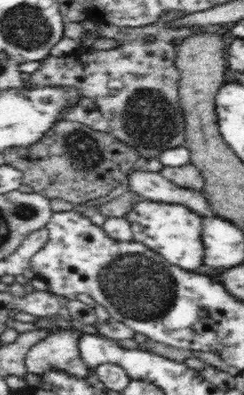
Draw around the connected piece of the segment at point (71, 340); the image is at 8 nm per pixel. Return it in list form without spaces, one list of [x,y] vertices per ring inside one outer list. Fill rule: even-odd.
[[[59,327],[57,331],[49,333],[27,351],[27,372],[43,377],[49,371],[62,371],[70,377],[86,379],[94,369],[89,368],[80,356],[78,339],[81,334],[82,331],[72,327]]]

